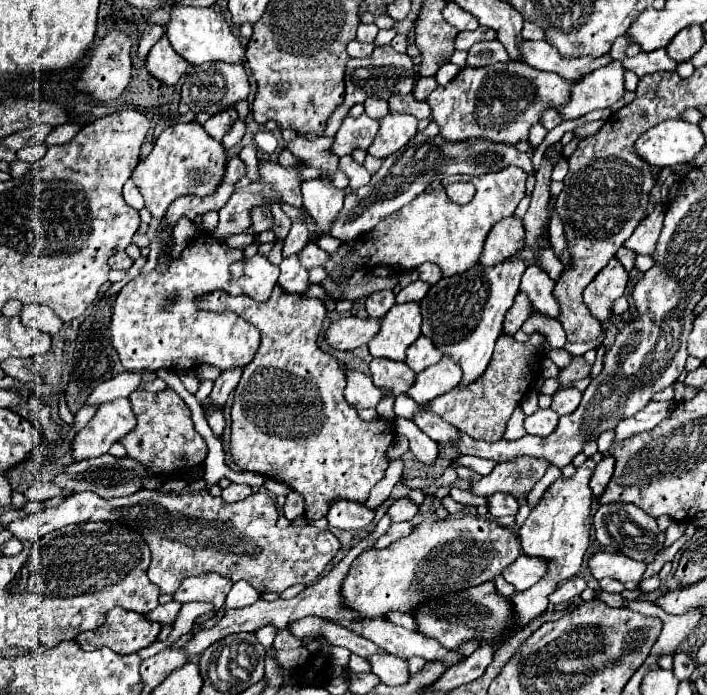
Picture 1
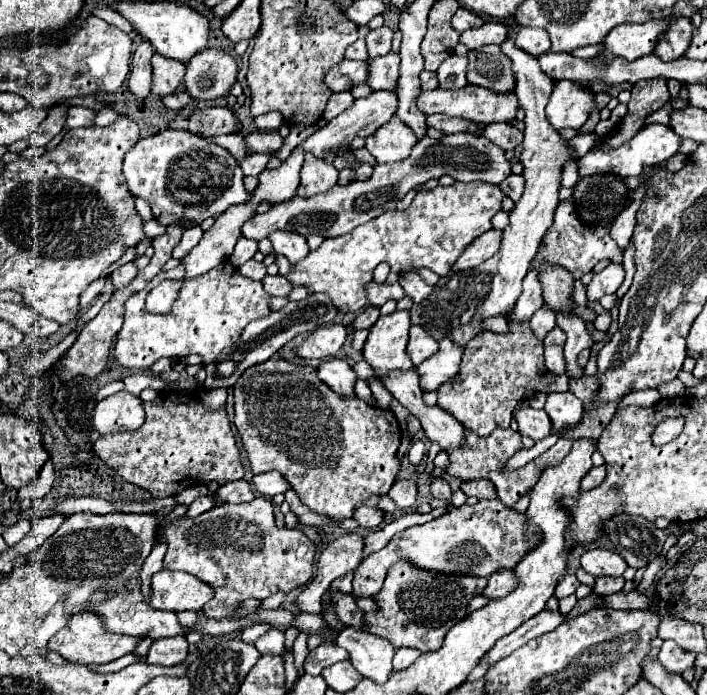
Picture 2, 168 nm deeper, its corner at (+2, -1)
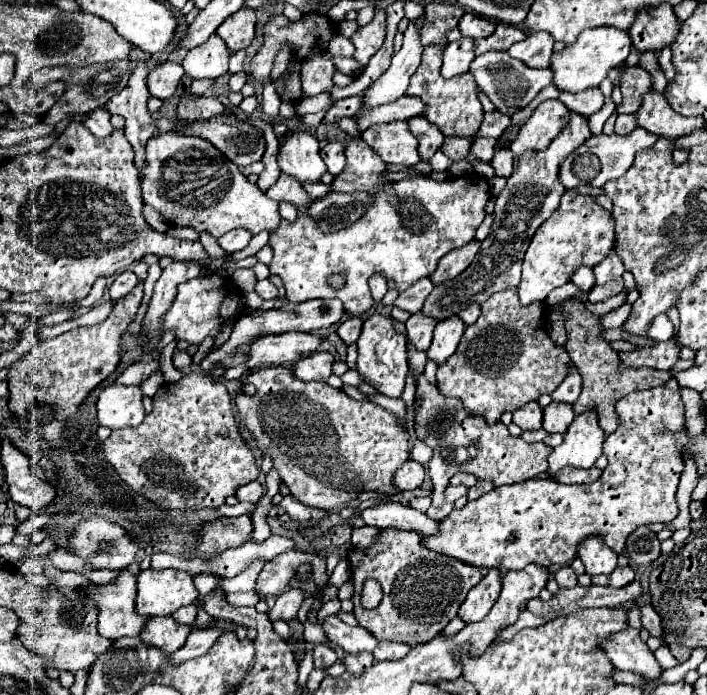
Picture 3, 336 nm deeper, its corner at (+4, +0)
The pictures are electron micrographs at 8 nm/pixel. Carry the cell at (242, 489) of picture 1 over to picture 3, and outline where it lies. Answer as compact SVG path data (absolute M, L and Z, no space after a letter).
M249 482L249 484L241 486L241 488L237 490L237 494L235 494L235 498L237 498L239 502L253 502L253 504L255 504L261 496L263 496L263 486L261 486L259 482Z

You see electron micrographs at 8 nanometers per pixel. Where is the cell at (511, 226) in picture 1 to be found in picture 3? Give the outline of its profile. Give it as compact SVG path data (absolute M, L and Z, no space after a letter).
M471 240L471 244L459 248L459 250L451 250L451 254L447 254L441 262L439 262L439 268L431 274L431 280L435 284L439 282L447 282L455 276L459 276L459 272L463 272L475 258L475 254L479 252L481 248L481 242L479 240Z

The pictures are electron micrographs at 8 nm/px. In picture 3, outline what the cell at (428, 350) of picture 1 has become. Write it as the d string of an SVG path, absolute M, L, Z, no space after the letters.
M421 312L411 314L411 318L405 322L405 328L407 328L407 338L409 338L409 342L413 344L415 350L425 352L431 346L435 324L437 324L435 320L423 316Z

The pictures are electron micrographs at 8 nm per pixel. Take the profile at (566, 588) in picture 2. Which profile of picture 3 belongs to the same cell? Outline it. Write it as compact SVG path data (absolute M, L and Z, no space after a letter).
M563 566L561 570L557 570L555 580L557 580L559 588L573 588L573 586L577 586L577 574L573 572L571 566Z

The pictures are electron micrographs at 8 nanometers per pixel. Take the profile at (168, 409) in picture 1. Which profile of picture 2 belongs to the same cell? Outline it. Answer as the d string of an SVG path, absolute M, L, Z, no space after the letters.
M161 391L155 401L143 403L143 407L145 407L147 419L137 431L101 437L93 445L97 457L105 465L109 465L109 469L119 473L127 483L133 483L133 485L149 491L153 497L169 497L169 495L179 495L187 487L193 487L199 483L215 481L221 487L229 481L243 479L245 467L239 459L239 449L235 445L235 435L231 431L225 409L209 411L199 401L199 395L179 393L179 391Z

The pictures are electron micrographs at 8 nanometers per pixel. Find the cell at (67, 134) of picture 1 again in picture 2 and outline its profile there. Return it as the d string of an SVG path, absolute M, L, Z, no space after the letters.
M109 109L99 111L97 117L95 117L95 125L97 125L97 127L107 127L107 125L111 125L117 117L119 117L119 113L115 113L115 111L109 111Z

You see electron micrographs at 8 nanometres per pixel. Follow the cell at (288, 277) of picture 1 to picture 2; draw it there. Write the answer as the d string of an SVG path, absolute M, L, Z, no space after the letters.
M265 275L263 279L263 287L269 295L279 295L279 297L285 297L293 287L291 283L283 277L283 275L277 275L277 277L271 277L271 275Z

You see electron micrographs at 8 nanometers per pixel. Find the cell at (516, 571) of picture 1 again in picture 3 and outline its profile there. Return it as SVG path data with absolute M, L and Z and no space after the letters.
M491 568L487 576L467 594L463 606L459 608L459 616L465 622L477 622L487 616L491 606L495 604L501 592L501 570Z

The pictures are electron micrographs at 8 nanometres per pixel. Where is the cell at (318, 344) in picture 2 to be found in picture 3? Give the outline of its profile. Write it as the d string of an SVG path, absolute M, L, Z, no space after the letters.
M287 332L287 334L265 334L251 344L249 362L237 368L227 368L225 378L237 380L247 370L259 366L277 366L277 364L295 364L297 360L313 354L319 350L323 338L317 334L301 334L301 332Z

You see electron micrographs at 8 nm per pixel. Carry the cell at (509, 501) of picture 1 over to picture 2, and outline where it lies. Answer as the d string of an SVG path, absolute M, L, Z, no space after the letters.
M471 479L471 481L463 481L459 487L465 495L475 495L477 499L493 499L497 497L495 487L489 479Z

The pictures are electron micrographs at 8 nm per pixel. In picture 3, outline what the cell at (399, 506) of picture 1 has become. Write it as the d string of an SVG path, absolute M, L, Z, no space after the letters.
M407 460L393 476L393 486L397 492L409 492L409 490L415 490L423 484L423 476L425 476L425 470L419 462L415 460Z

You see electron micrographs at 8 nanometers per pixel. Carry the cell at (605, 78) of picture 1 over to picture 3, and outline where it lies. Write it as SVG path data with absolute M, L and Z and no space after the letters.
M545 100L511 142L511 152L519 156L525 150L547 148L547 144L569 124L569 120L571 110L561 100Z

